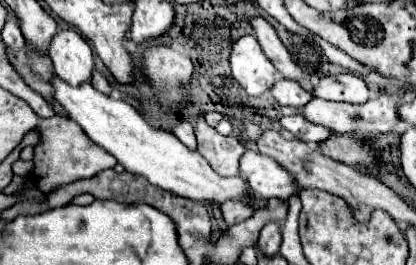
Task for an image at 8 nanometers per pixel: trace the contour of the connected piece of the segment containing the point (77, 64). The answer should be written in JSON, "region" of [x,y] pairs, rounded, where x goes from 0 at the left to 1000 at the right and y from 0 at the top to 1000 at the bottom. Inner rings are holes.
{"region":[[[149,109],[125,140],[115,208],[130,238],[130,268],[144,298],[188,328],[221,291],[221,185],[178,109]]]}

